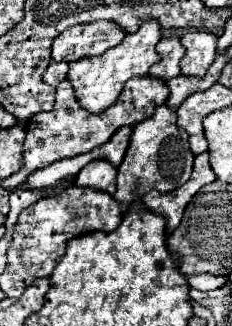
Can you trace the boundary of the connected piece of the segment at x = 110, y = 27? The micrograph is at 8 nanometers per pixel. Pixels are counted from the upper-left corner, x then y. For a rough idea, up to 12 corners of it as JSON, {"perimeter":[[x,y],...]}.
{"perimeter":[[112,20],[64,30],[52,44],[54,62],[100,56],[126,32]]}

